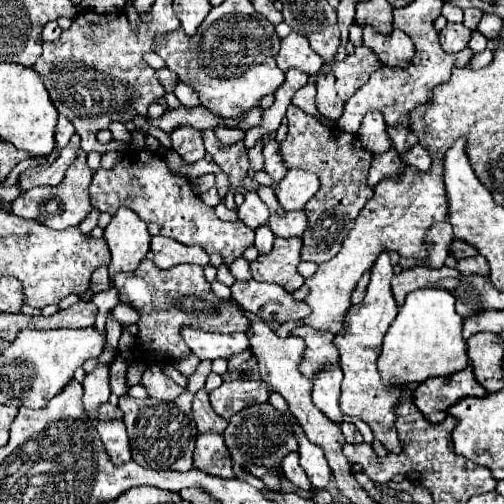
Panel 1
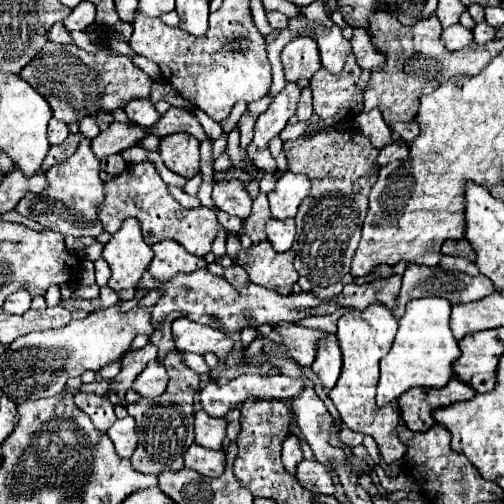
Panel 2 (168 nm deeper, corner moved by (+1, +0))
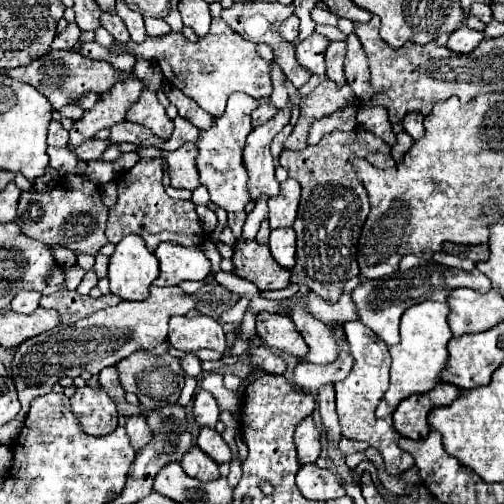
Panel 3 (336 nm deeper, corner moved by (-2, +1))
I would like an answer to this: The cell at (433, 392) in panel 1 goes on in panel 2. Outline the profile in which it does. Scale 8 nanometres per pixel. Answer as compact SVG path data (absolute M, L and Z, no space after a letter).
M453 378L445 388L413 388L399 396L397 404L401 410L401 420L413 432L427 432L435 420L431 412L439 406L449 406L453 402L471 400L475 390L457 378Z

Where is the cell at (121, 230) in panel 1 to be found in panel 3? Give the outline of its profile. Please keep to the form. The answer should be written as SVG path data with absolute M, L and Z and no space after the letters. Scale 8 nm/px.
M126 235L110 257L110 291L120 299L142 301L148 297L148 287L158 273L158 259L148 251L142 237Z

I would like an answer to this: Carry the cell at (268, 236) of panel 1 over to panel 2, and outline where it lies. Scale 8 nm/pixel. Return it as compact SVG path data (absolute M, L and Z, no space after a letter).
M259 192L259 196L253 200L253 210L249 218L243 222L245 234L253 240L253 244L259 244L265 240L265 224L269 218L269 204L267 204L267 194Z

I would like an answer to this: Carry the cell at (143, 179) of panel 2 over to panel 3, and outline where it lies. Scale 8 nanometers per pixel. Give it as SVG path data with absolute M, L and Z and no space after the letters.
M140 159L130 171L116 179L118 201L110 209L106 237L110 243L118 243L124 235L136 233L146 241L146 247L154 251L160 243L170 241L184 247L200 247L206 239L202 223L194 211L192 201L178 201L166 195L162 187L162 159Z

